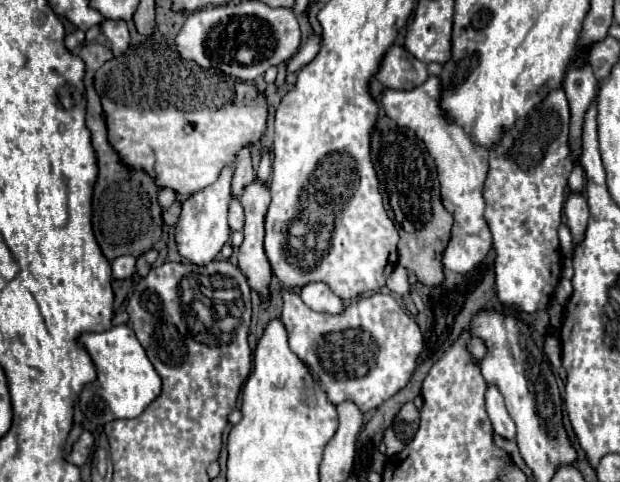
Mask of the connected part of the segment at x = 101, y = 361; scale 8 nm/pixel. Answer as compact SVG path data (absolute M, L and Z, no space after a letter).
M117 325L103 333L85 333L79 343L89 351L97 367L97 379L89 385L89 389L105 401L111 419L133 419L141 415L143 409L161 393L161 377L127 325Z

